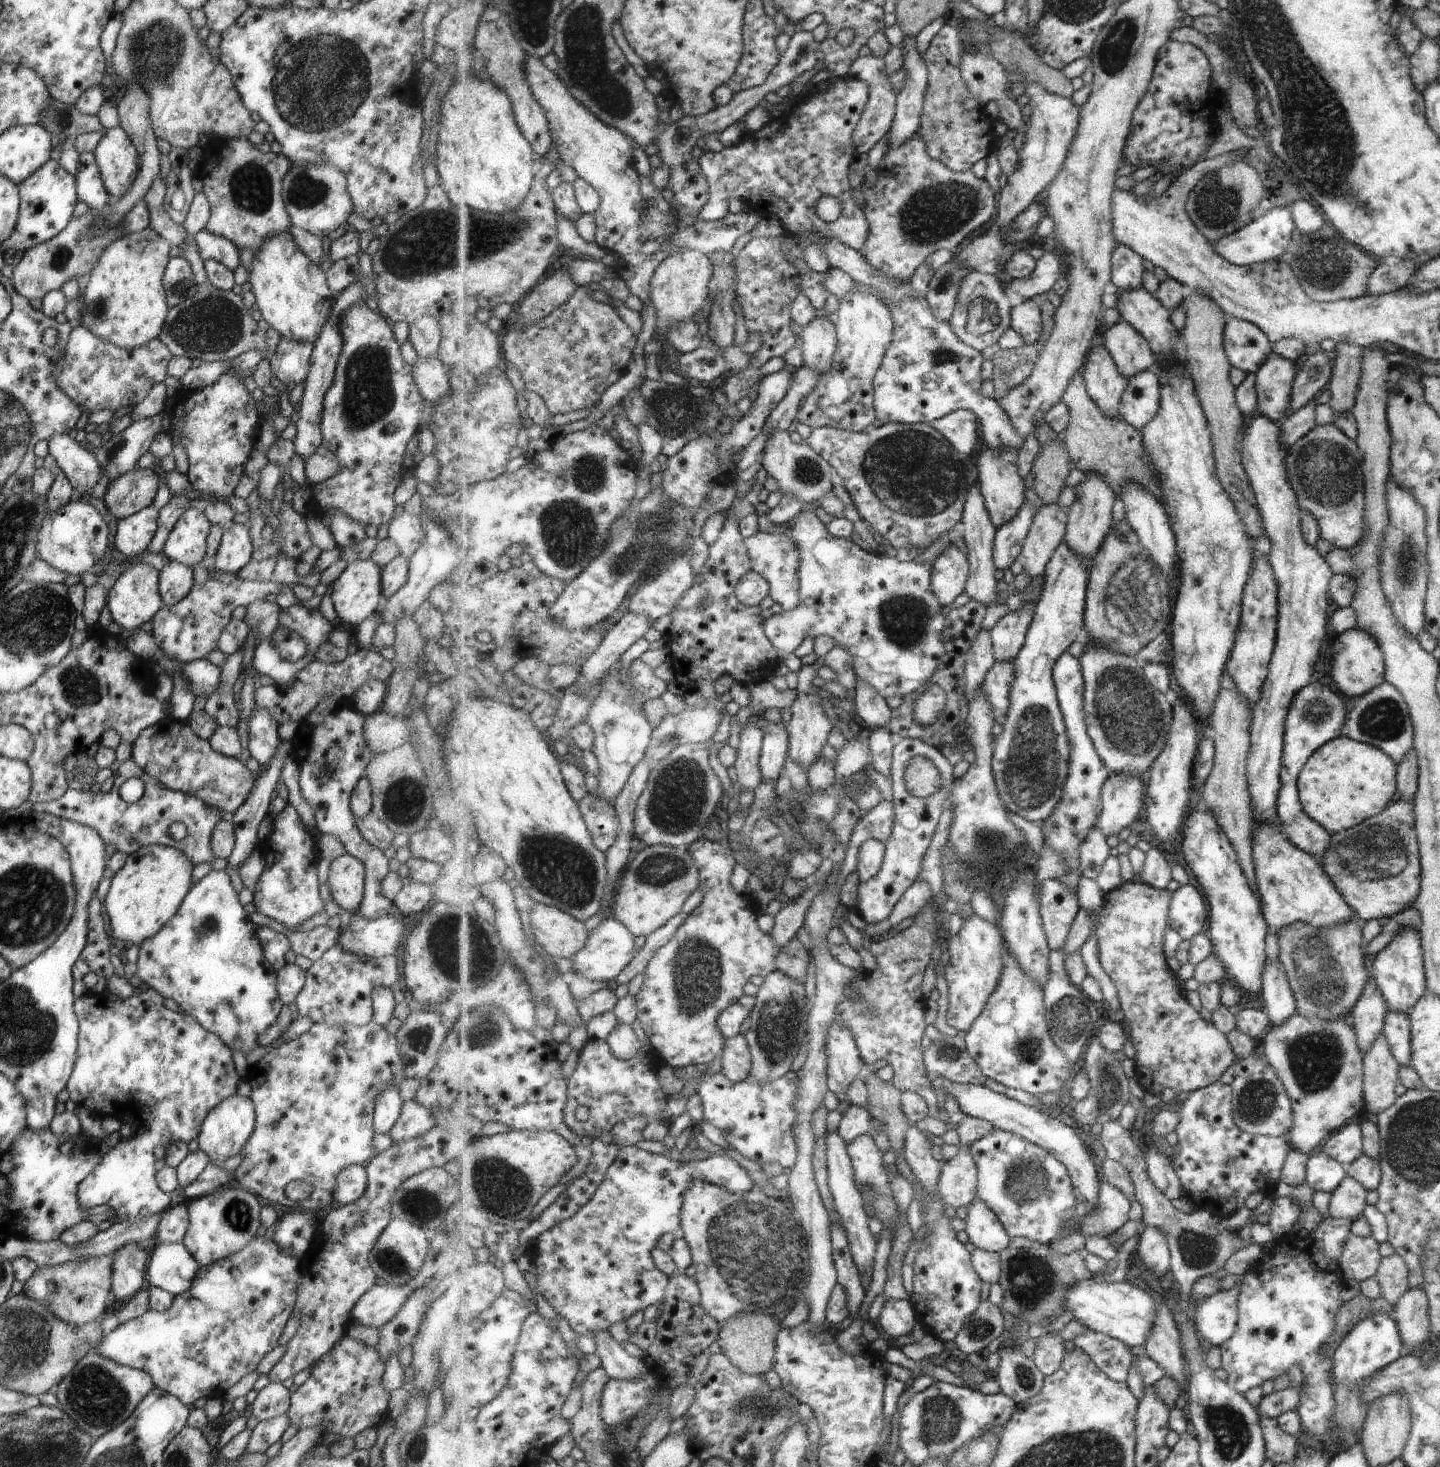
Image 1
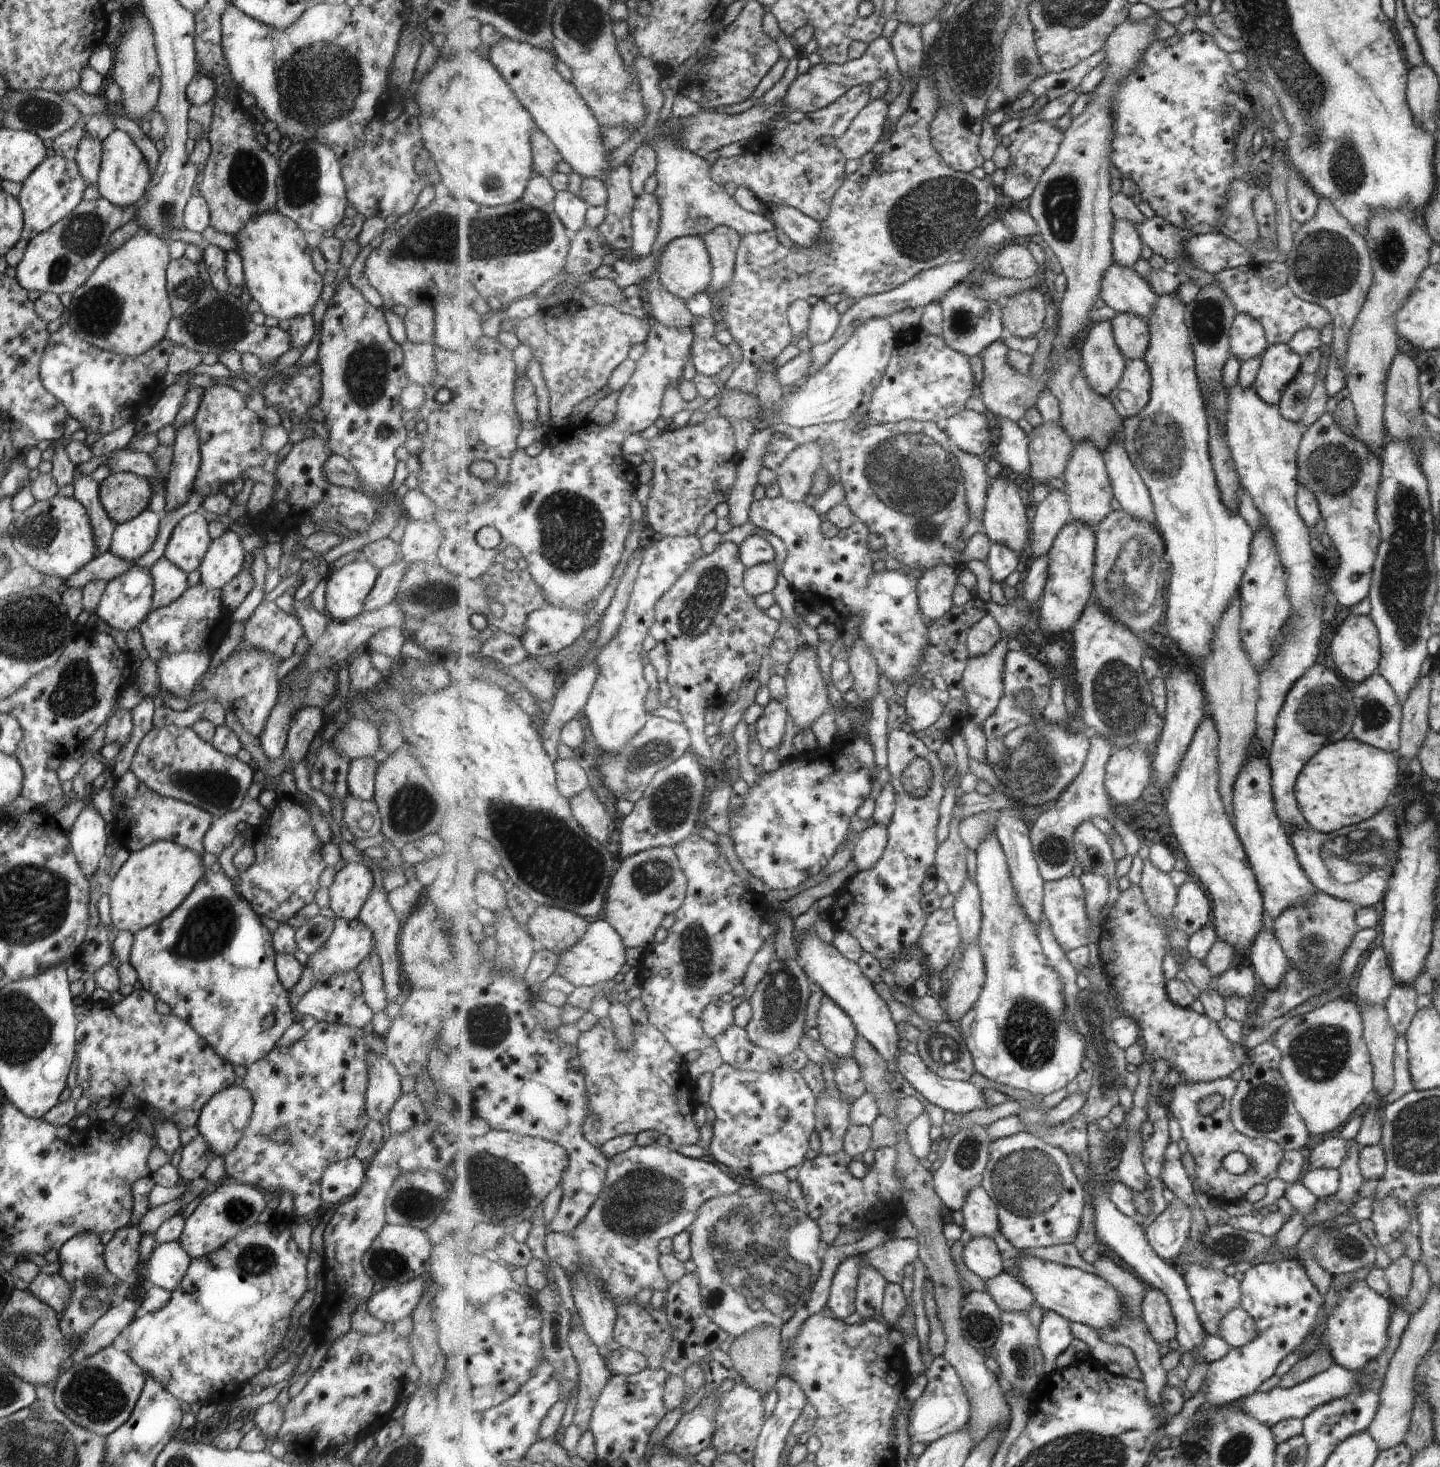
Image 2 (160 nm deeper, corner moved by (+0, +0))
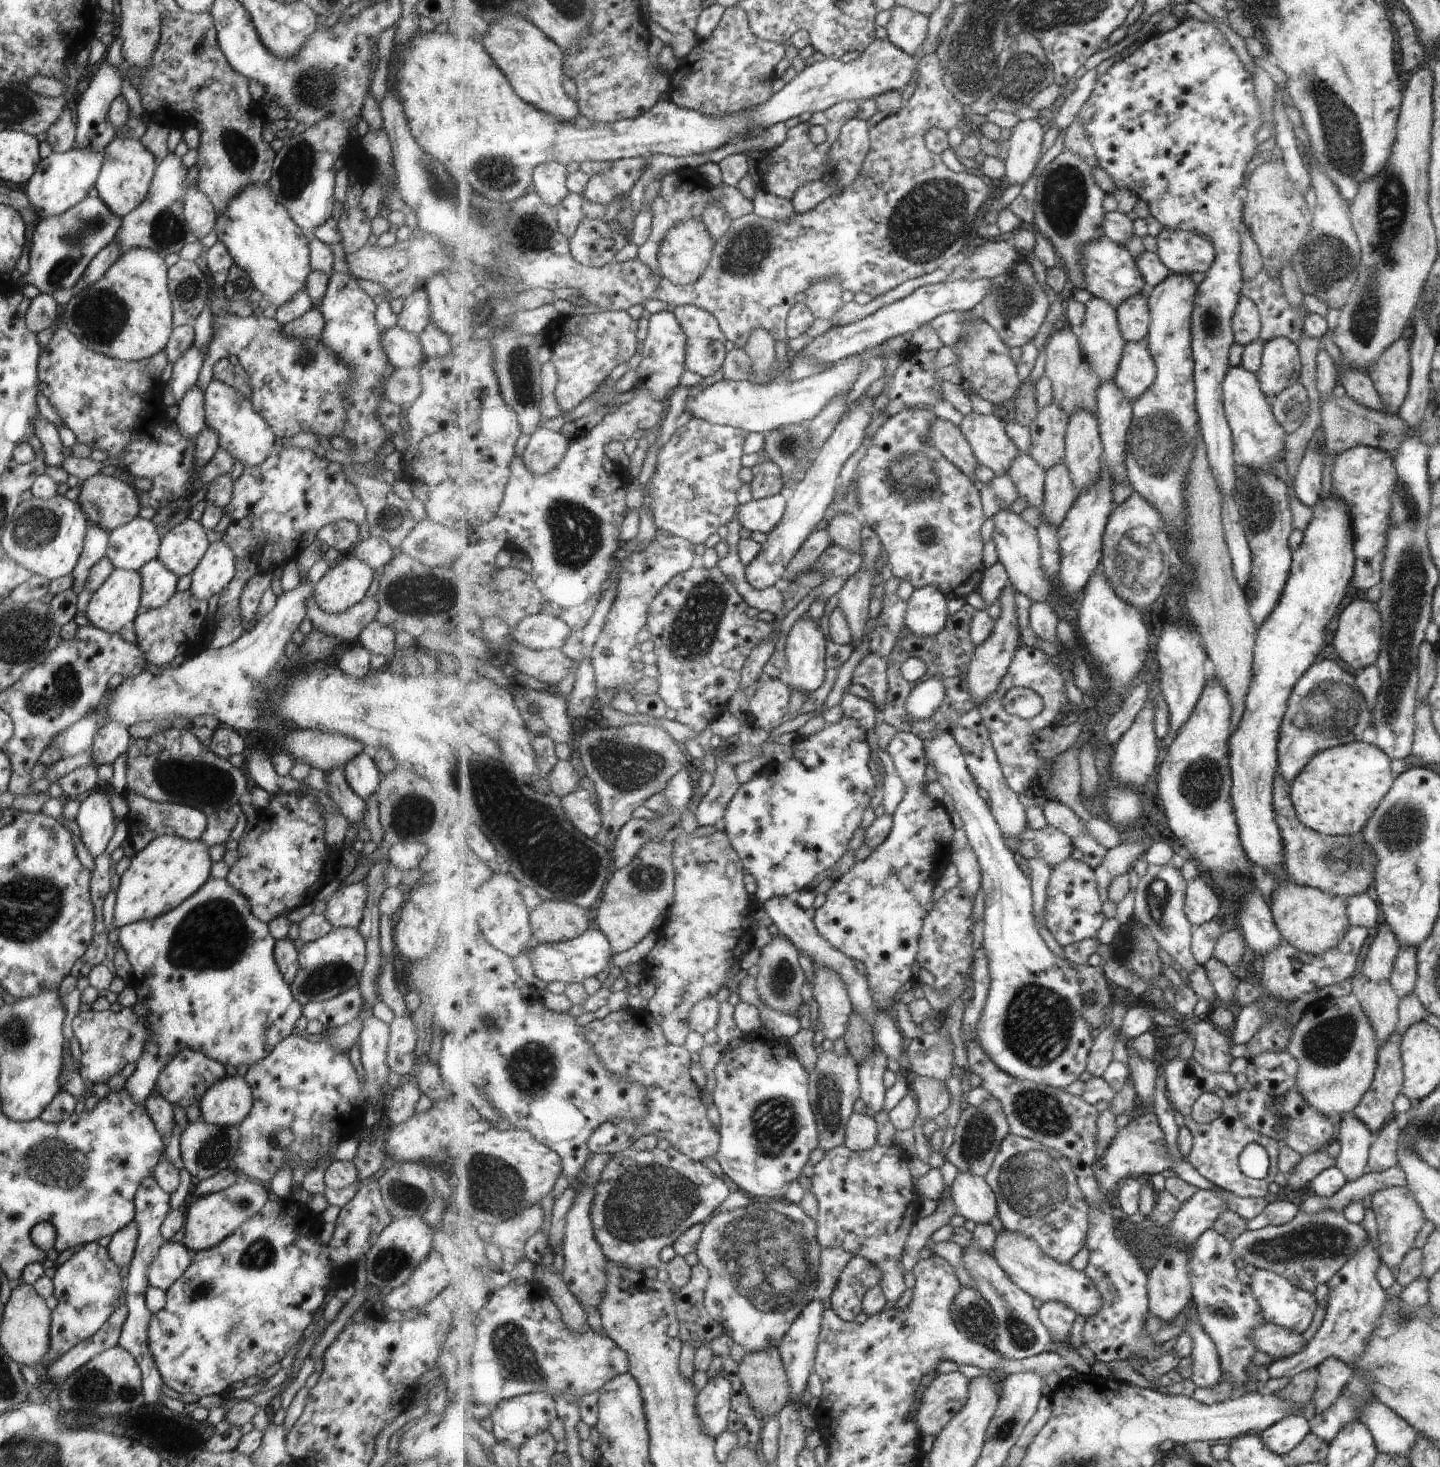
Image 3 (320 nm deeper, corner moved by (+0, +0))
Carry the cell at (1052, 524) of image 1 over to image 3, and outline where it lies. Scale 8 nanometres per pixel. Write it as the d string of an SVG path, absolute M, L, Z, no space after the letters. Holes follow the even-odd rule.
M1064 462L1046 470L1044 513L1054 525L1064 522L1078 495L1072 472Z

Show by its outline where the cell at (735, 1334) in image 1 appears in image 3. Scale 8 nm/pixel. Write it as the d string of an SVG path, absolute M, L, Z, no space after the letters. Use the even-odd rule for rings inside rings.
M779 1346L745 1354L740 1362L740 1377L747 1389L749 1398L752 1400L752 1405L763 1421L778 1415L793 1397L790 1378L785 1366L783 1366Z

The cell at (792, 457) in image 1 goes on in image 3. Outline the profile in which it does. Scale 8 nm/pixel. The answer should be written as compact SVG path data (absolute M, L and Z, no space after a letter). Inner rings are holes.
M756 328L751 334L751 338L745 345L747 354L753 359L755 378L759 384L771 382L770 374L777 360L775 352L775 339L766 328Z

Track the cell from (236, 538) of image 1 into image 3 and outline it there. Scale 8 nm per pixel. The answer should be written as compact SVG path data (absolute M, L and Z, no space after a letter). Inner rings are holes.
M218 537L209 540L201 560L190 572L189 592L198 601L206 601L225 588L235 572L235 557Z

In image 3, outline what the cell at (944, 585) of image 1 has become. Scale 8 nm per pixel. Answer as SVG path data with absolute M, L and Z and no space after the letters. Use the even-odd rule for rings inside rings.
M934 586L915 590L908 600L905 613L907 628L919 637L938 635L949 618L948 598Z

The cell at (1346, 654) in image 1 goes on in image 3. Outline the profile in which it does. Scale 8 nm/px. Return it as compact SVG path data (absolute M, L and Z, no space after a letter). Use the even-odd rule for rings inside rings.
M1353 599L1339 614L1337 628L1331 640L1335 654L1351 668L1365 668L1376 661L1381 632L1381 619L1376 606L1367 599Z

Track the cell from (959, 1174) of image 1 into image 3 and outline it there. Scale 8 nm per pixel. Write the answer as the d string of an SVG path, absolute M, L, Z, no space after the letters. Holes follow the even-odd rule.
M995 1097L985 1099L979 1106L968 1105L961 1112L959 1121L955 1126L955 1139L948 1149L945 1160L952 1163L959 1172L972 1172L980 1177L987 1176L992 1170L996 1156L999 1154L1005 1137L1011 1134L1008 1116L1000 1100Z

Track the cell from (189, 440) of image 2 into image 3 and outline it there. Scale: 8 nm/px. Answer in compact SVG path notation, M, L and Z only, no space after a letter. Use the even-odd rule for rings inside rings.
M193 385L177 404L177 415L173 420L174 428L181 431L186 439L197 438L204 424L204 392Z

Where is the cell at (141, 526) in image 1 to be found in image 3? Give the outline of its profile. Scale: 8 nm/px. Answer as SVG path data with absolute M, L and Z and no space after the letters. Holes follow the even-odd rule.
M139 517L132 518L127 524L114 528L108 534L105 556L114 569L137 571L142 564L156 558L160 540L151 520Z

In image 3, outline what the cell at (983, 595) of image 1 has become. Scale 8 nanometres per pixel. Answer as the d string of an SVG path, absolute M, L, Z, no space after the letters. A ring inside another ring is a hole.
M937 419L932 424L932 430L928 432L928 440L975 482L974 472L979 462L959 426Z

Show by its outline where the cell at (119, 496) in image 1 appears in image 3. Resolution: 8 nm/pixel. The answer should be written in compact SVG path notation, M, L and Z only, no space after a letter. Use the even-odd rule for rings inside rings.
M99 473L88 476L79 485L76 501L89 523L108 532L137 517L140 508L131 485Z

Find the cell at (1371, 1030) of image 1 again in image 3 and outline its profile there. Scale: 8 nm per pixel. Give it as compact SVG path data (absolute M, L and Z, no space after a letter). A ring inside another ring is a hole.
M1385 921L1377 923L1375 930L1360 972L1371 982L1378 983L1388 978L1399 944Z

